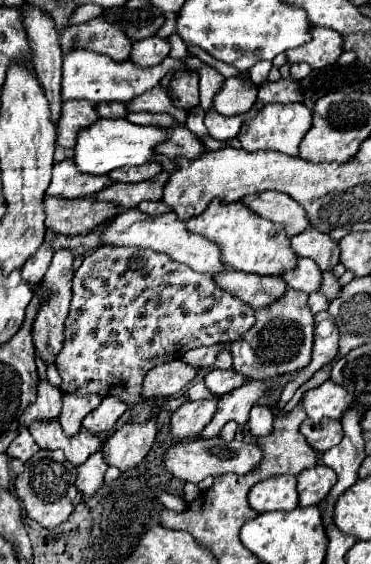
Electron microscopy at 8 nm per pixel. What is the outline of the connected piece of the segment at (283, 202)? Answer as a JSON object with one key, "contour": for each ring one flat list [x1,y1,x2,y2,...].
{"contour":[[263,191,263,193,243,197,241,203,273,223,285,225,287,237,295,237,309,227,309,219,307,219,303,207,285,193]]}

